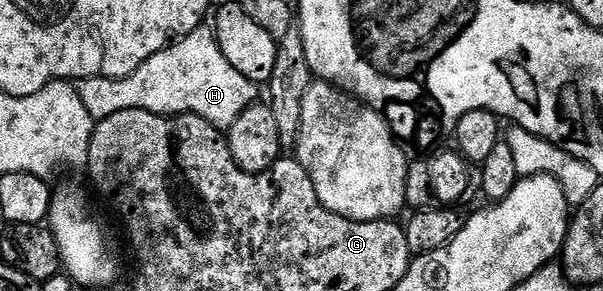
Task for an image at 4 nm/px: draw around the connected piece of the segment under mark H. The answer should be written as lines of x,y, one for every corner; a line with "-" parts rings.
209,26
174,40
129,76
118,80
92,76
76,81
75,87
94,122
111,118
111,114
119,114
119,110
147,110
156,116
198,116
222,130
228,130
235,118
254,104
259,92
258,85
243,78
243,74
223,58

